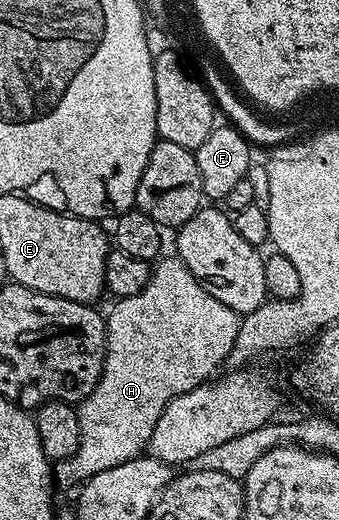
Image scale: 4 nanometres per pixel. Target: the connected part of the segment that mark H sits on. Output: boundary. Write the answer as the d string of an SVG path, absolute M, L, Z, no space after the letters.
M177 256L165 257L153 266L148 283L144 291L140 291L140 295L115 300L114 310L105 314L106 358L102 364L102 374L86 400L77 406L79 449L65 461L53 466L52 476L59 490L70 489L75 484L74 489L98 472L143 456L152 439L156 419L160 419L164 407L168 407L172 399L211 380L215 376L214 372L223 368L226 357L236 343L239 314L224 307L220 299L208 295L208 291L204 291L192 271L188 271L188 267L184 267Z

